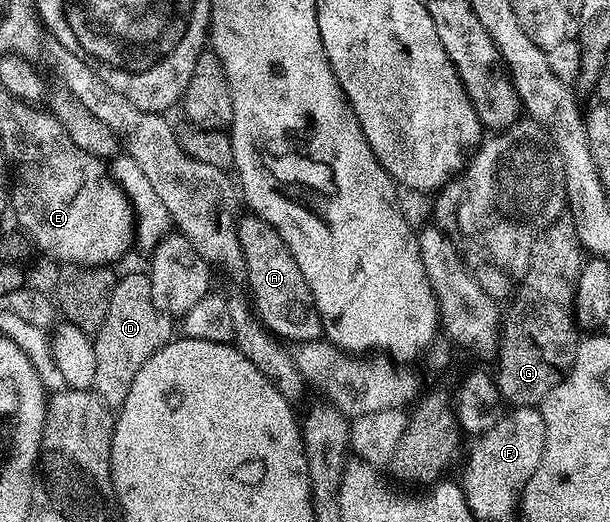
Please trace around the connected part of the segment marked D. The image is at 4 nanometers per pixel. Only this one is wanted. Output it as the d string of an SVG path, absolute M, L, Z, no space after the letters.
M144 270L129 271L118 278L107 305L107 317L92 336L95 349L95 381L92 390L110 409L119 409L127 401L135 373L147 365L152 355L174 338L174 320L160 311L151 297L151 281Z

